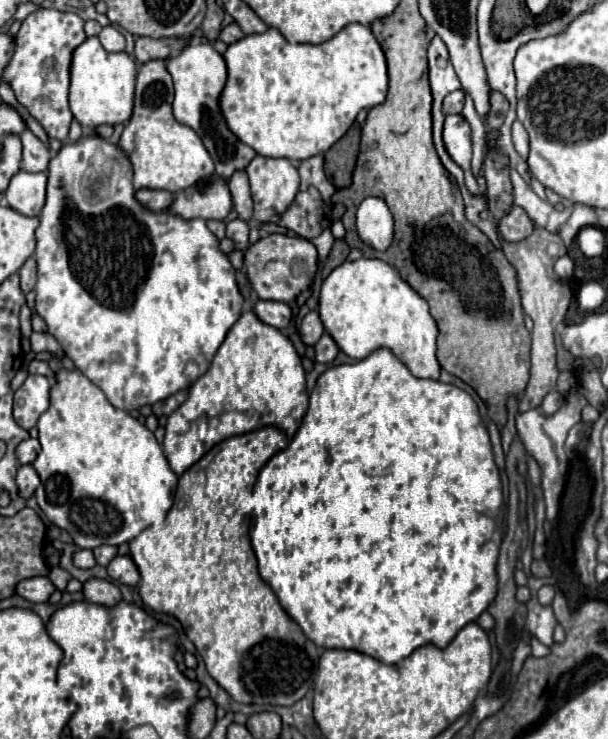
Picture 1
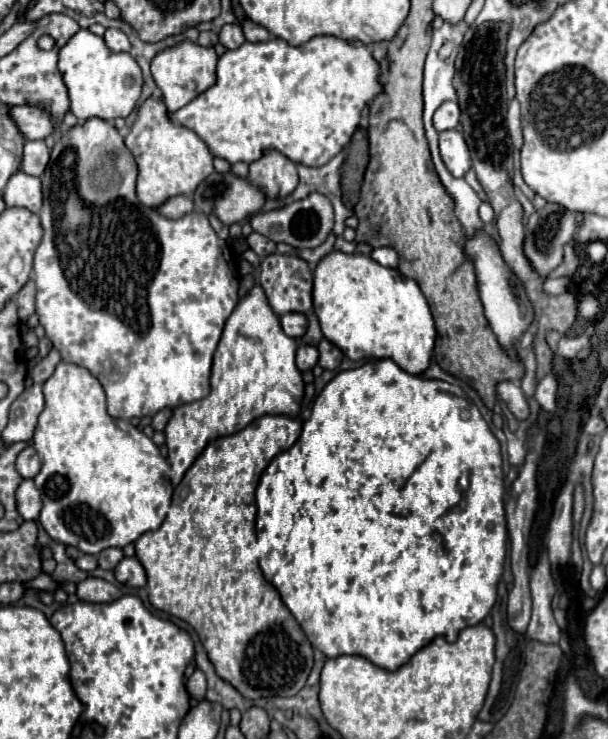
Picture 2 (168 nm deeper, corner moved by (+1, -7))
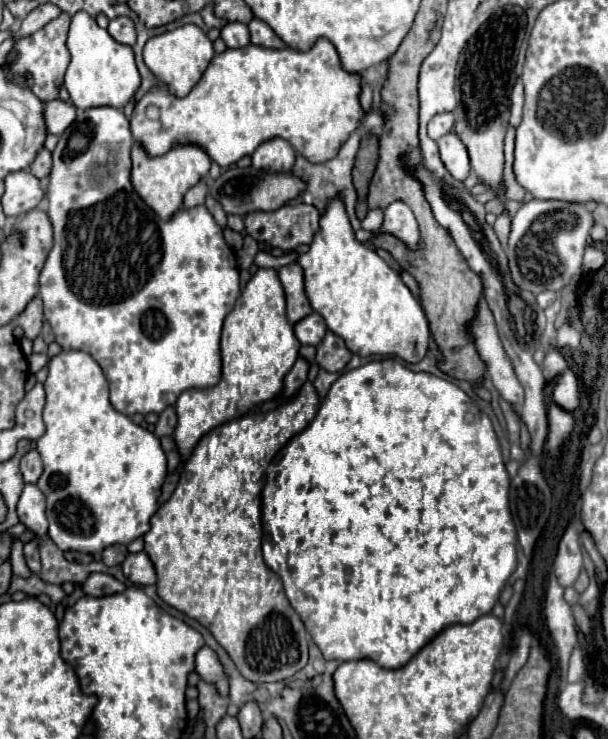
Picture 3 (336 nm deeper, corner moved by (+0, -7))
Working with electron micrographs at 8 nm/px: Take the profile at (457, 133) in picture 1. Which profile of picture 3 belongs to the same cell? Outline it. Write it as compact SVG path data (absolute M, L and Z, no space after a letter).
M451 131L447 135L443 135L439 141L439 153L441 153L441 161L445 165L445 169L455 177L455 179L463 179L469 175L469 155L467 149L463 147L461 139Z

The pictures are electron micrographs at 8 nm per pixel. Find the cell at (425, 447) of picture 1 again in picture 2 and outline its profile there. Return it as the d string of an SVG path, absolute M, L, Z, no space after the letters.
M376 359L376 361L368 361L362 367L350 369L350 371L342 371L338 373L316 397L314 407L312 407L312 415L308 421L304 421L302 425L302 433L298 437L298 441L294 443L294 447L290 447L288 451L276 455L270 465L266 467L260 485L256 489L256 507L258 507L258 515L256 515L256 535L258 535L258 549L260 549L260 569L264 573L264 579L278 589L284 605L290 609L290 613L296 617L296 621L300 623L302 631L306 633L308 641L312 643L312 647L320 649L326 657L340 657L340 655L362 655L368 661L372 661L374 665L386 669L386 671L394 671L398 667L402 667L416 651L420 651L422 647L426 647L432 639L436 637L446 637L448 641L456 641L458 633L470 625L478 625L492 609L492 605L496 603L496 587L498 587L498 579L502 575L502 565L504 565L504 557L506 557L506 515L504 515L504 475L502 475L502 455L500 455L500 445L498 439L492 435L488 423L482 419L478 407L464 399L464 397L456 397L446 389L452 387L450 383L444 381L436 381L436 379L426 379L426 377L416 377L410 375L406 371L402 371L392 359Z

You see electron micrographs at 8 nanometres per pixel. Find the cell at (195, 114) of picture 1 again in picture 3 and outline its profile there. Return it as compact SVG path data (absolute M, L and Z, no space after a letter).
M193 23L181 25L173 31L161 33L161 35L155 35L143 47L145 65L155 73L155 77L159 81L169 85L169 89L179 97L187 95L191 91L191 87L201 79L201 75L207 69L213 55L215 55L213 53L213 43L205 35L205 31L197 25L193 25Z

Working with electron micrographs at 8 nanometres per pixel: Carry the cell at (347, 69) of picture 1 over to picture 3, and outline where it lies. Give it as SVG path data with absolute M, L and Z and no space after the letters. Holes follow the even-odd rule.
M319 39L313 49L307 53L287 49L265 49L247 45L241 49L225 49L215 55L203 73L201 81L189 91L185 97L175 97L167 85L159 83L149 89L135 105L131 115L131 133L137 143L147 151L149 157L159 157L171 151L177 145L197 145L201 147L211 161L221 167L229 167L237 163L241 157L251 155L255 147L271 137L287 139L293 149L307 157L311 163L323 163L337 155L339 147L345 143L351 131L362 127L364 132L379 134L385 124L381 112L368 113L359 105L359 75L347 75L339 63L339 55L335 47L327 39ZM147 105L157 105L161 115L159 119L147 119Z

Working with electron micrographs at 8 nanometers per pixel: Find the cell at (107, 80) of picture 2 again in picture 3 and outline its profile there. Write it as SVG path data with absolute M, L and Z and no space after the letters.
M85 11L73 15L67 47L71 53L71 63L65 73L65 87L77 109L91 109L103 105L121 109L139 89L141 77L135 65L133 49L129 45L117 43L107 33L107 29L101 29L97 21Z

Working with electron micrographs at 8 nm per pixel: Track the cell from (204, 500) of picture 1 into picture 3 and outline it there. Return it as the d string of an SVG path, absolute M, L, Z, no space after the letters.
M311 381L301 387L299 395L285 403L285 405L279 405L275 407L273 411L267 411L267 413L253 413L253 415L245 415L245 417L239 417L239 419L233 419L229 423L223 423L219 427L215 427L211 433L207 433L193 449L193 453L189 455L189 459L183 463L183 469L181 469L181 477L179 477L179 483L171 495L171 499L167 503L163 503L155 515L151 517L151 529L143 535L145 539L145 551L149 553L155 569L157 569L157 593L159 597L169 603L171 607L183 611L185 615L197 619L203 627L207 627L213 637L225 647L225 651L231 655L233 663L237 665L237 669L241 671L241 675L249 681L279 681L279 679L289 679L291 675L295 675L295 671L303 669L305 663L307 663L307 631L299 619L299 615L295 613L295 609L289 605L285 593L283 593L283 583L279 579L279 575L275 571L271 571L265 561L263 561L263 553L261 553L261 491L263 491L263 485L265 485L265 473L267 473L267 467L271 465L273 457L277 455L277 451L291 439L295 437L299 431L303 431L311 419L315 417L317 413L317 405L319 405L319 395L313 387Z

